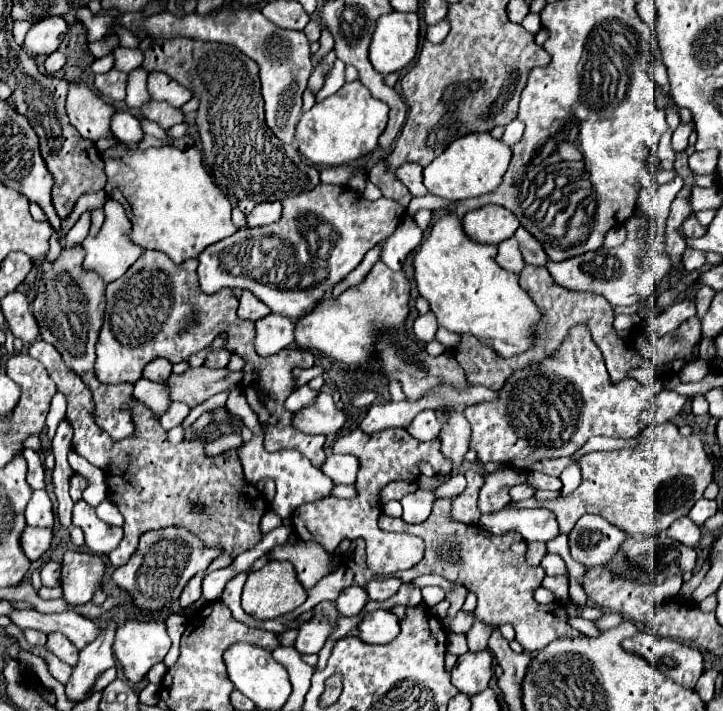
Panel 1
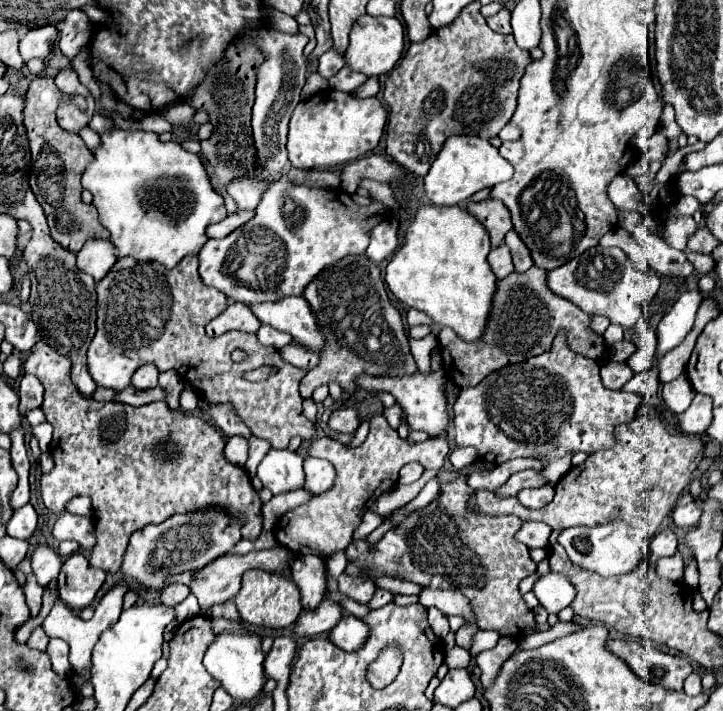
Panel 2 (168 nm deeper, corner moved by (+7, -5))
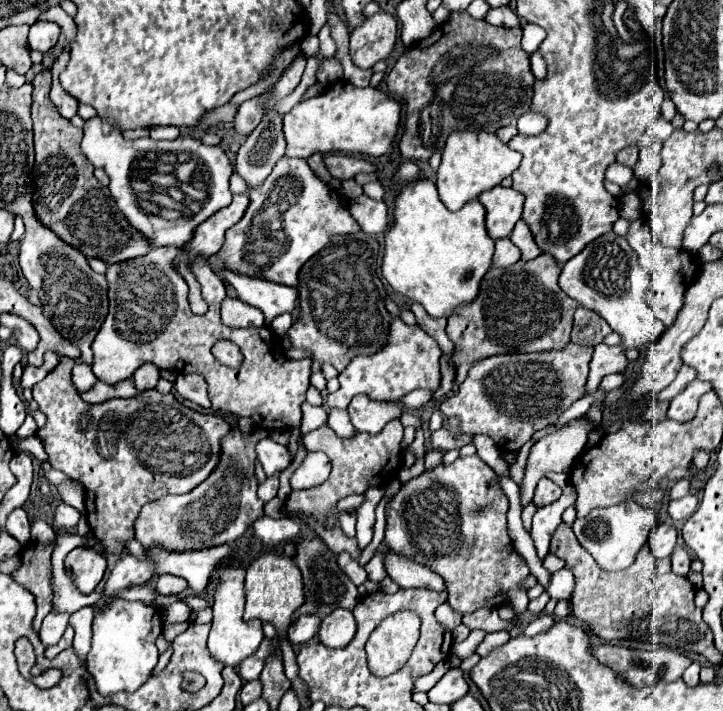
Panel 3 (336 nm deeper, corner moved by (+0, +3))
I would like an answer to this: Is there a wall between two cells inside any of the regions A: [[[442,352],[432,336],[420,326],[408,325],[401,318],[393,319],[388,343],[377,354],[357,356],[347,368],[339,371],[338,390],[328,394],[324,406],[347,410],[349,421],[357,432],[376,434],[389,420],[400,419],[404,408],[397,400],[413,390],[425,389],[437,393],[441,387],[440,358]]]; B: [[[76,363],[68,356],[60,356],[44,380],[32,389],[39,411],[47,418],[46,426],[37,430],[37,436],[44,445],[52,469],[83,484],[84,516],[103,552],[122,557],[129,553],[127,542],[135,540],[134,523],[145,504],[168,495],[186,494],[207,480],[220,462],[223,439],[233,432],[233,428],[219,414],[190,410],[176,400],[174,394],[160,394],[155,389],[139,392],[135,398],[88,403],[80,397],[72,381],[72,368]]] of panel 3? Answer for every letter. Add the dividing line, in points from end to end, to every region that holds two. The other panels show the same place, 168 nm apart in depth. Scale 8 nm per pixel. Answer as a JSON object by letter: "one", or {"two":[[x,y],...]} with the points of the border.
{"A":{"two":[[396,401],[377,401],[358,394],[347,404],[347,409]]},"B":"one"}

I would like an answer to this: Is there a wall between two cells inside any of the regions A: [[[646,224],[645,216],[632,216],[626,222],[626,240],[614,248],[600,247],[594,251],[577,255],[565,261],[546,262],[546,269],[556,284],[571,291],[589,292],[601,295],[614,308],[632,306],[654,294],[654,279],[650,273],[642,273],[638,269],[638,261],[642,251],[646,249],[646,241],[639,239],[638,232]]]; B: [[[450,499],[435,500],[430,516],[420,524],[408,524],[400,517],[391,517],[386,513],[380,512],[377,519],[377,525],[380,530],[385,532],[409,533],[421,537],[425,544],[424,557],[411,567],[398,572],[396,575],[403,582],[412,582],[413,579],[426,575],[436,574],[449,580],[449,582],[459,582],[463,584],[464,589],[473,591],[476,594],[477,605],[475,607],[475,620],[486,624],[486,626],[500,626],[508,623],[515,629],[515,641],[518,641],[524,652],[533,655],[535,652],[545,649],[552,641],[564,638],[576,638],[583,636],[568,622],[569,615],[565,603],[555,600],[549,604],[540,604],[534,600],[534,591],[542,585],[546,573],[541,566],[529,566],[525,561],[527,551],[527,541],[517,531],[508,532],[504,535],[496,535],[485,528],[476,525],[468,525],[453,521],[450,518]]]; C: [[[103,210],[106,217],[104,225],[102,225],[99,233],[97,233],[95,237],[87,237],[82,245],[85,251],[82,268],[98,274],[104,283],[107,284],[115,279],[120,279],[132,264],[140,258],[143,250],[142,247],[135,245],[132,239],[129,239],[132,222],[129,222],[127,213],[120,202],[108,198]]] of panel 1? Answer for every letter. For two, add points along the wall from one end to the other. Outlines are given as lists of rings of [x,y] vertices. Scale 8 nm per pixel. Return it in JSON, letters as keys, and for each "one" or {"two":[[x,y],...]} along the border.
{"A":"one","B":"one","C":"one"}

